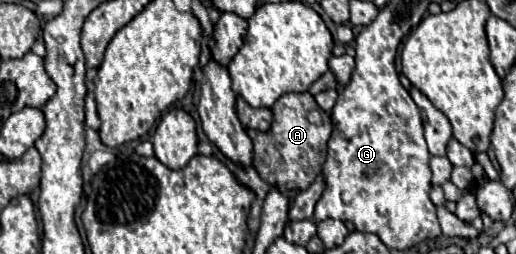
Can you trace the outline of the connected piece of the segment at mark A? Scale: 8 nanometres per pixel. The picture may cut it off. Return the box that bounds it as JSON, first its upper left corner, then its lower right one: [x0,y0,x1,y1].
[248,92,332,192]

